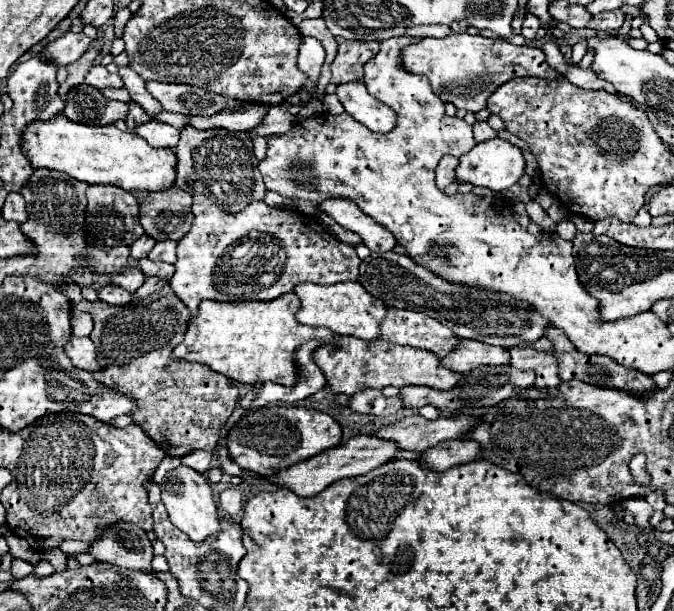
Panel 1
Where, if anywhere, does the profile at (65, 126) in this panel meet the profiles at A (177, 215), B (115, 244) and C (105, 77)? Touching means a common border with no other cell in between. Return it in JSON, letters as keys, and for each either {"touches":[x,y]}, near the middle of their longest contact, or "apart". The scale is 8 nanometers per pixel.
{"A":{"touches":[161,191]},"B":{"touches":[113,185]},"C":"apart"}

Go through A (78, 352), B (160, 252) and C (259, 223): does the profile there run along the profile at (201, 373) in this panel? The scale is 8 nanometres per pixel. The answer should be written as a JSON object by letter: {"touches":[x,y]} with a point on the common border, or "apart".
{"A":{"touches":[95,354]},"B":"apart","C":{"touches":[182,301]}}

